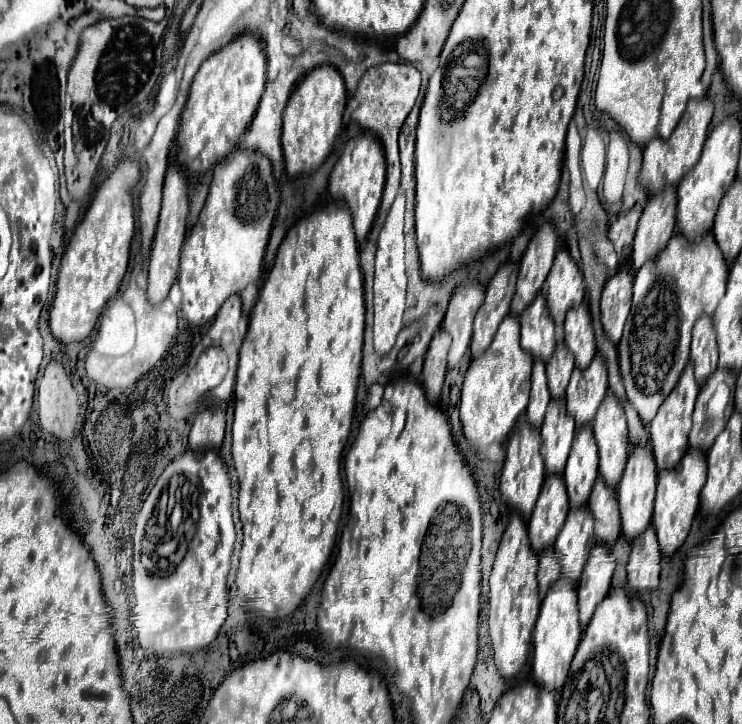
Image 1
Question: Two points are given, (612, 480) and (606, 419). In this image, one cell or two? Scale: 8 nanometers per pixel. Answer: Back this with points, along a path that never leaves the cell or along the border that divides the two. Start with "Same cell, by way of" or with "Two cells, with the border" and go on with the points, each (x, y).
Same cell, by way of (615, 456)

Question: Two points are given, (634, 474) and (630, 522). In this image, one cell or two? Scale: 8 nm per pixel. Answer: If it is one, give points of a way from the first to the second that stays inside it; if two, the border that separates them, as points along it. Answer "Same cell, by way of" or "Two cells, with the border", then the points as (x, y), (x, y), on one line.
Same cell, by way of (636, 516)

